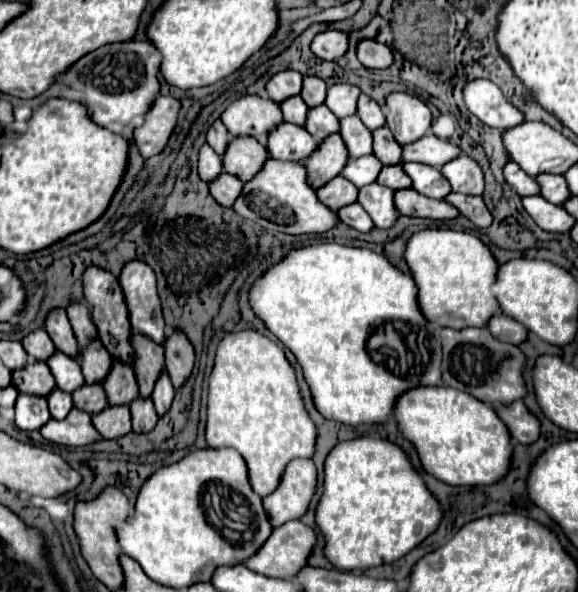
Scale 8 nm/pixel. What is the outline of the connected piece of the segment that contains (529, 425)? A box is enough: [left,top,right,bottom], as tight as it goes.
[496,400,540,444]

